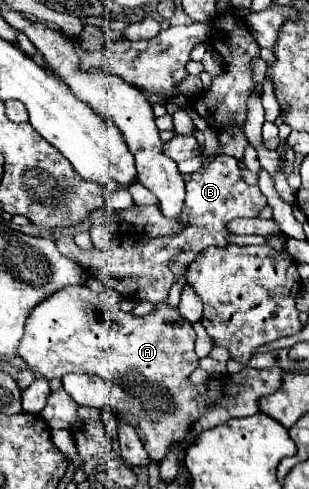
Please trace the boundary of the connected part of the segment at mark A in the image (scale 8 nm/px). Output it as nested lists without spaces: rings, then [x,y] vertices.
[[[71,285],[63,291],[57,291],[57,295],[51,295],[45,299],[45,303],[39,303],[39,307],[35,307],[29,315],[25,335],[19,345],[19,355],[33,373],[43,375],[45,379],[61,379],[67,373],[87,373],[109,381],[115,387],[115,395],[121,399],[115,403],[121,423],[137,429],[137,435],[145,443],[145,449],[155,463],[161,463],[175,449],[175,445],[179,445],[183,451],[191,447],[205,429],[223,425],[233,417],[255,415],[259,411],[259,399],[273,395],[281,387],[283,371],[279,367],[245,367],[241,373],[235,373],[227,381],[215,383],[219,387],[207,383],[195,387],[189,381],[189,376],[199,367],[199,358],[195,353],[196,334],[193,327],[179,317],[179,311],[171,309],[167,303],[157,303],[155,313],[137,317],[121,311],[119,301],[121,295],[117,291],[109,289],[105,293],[95,293],[87,285]]]

